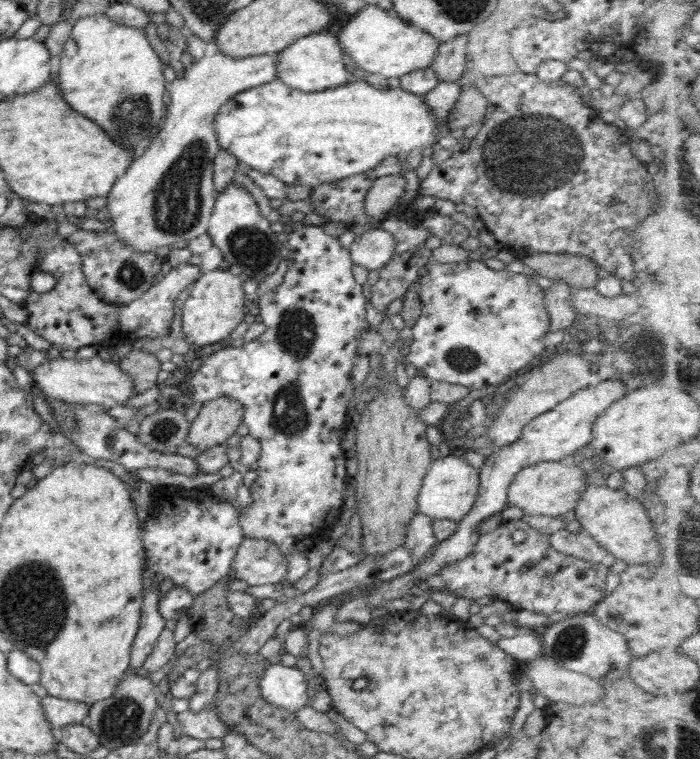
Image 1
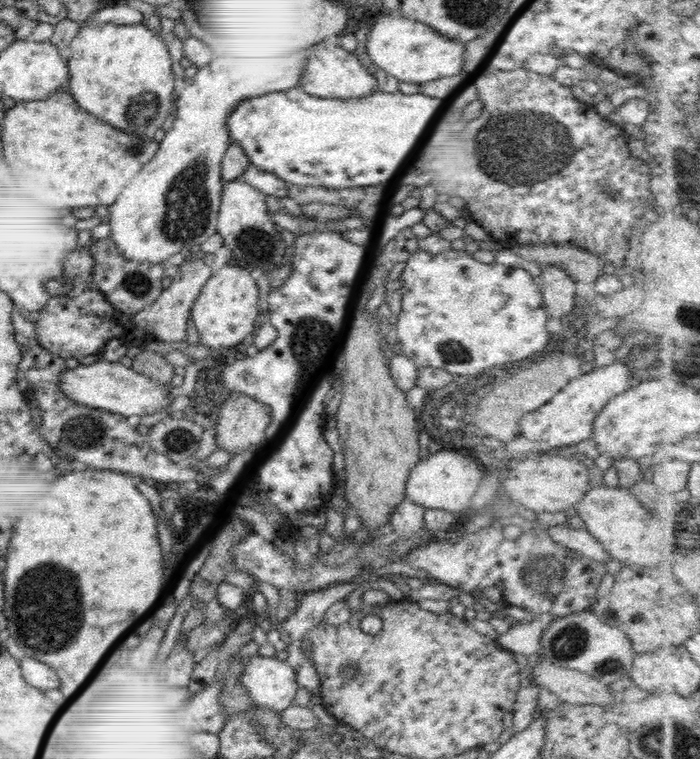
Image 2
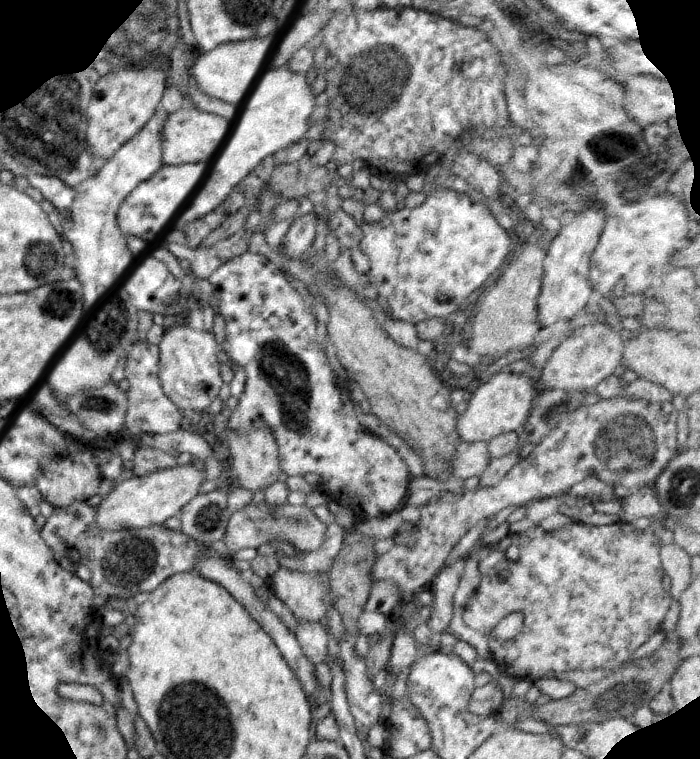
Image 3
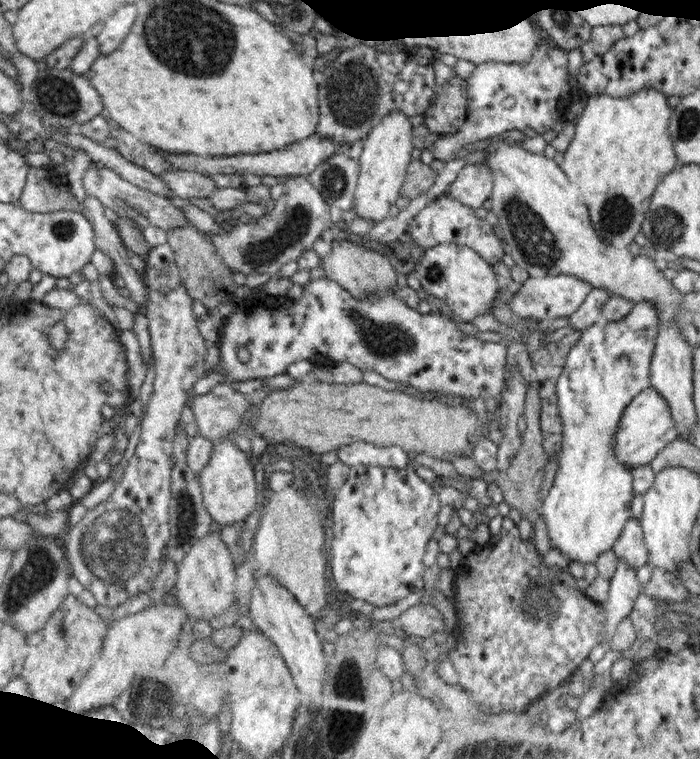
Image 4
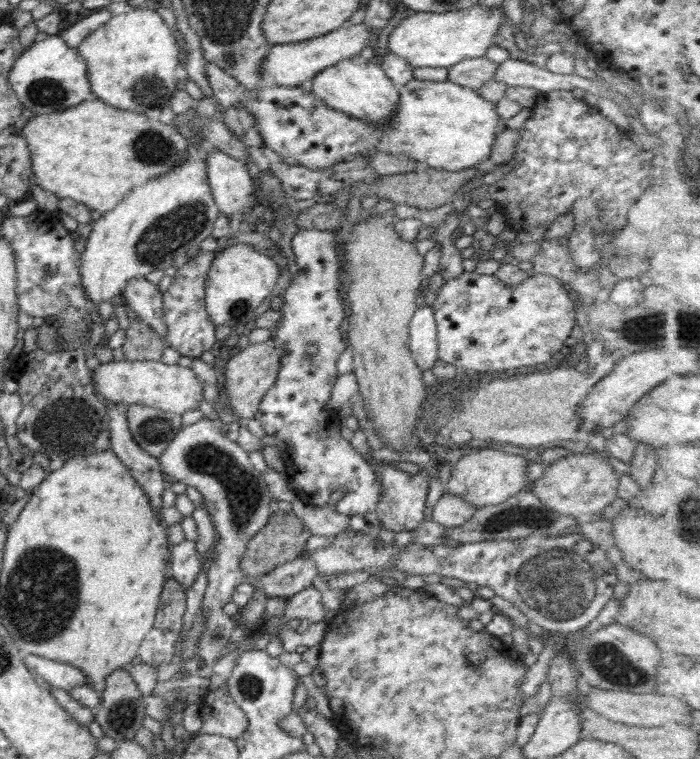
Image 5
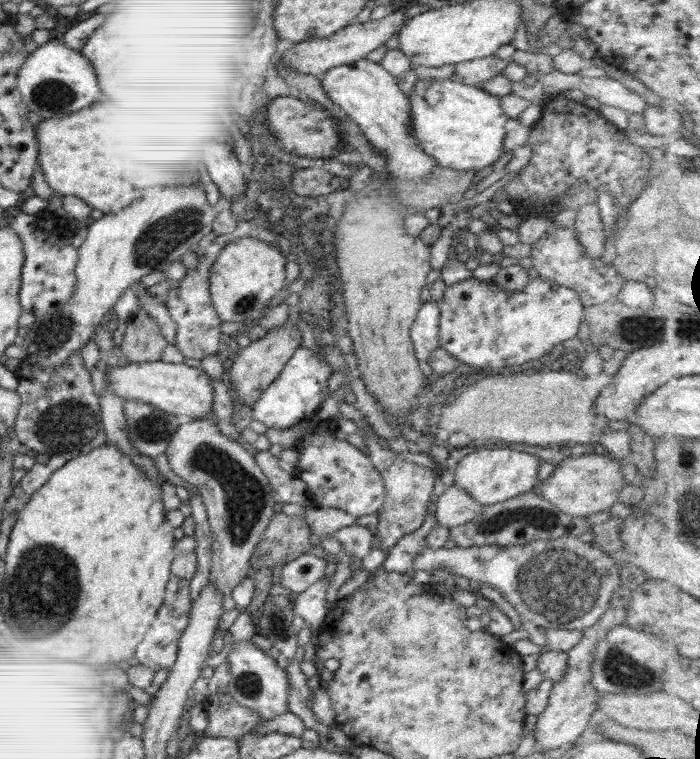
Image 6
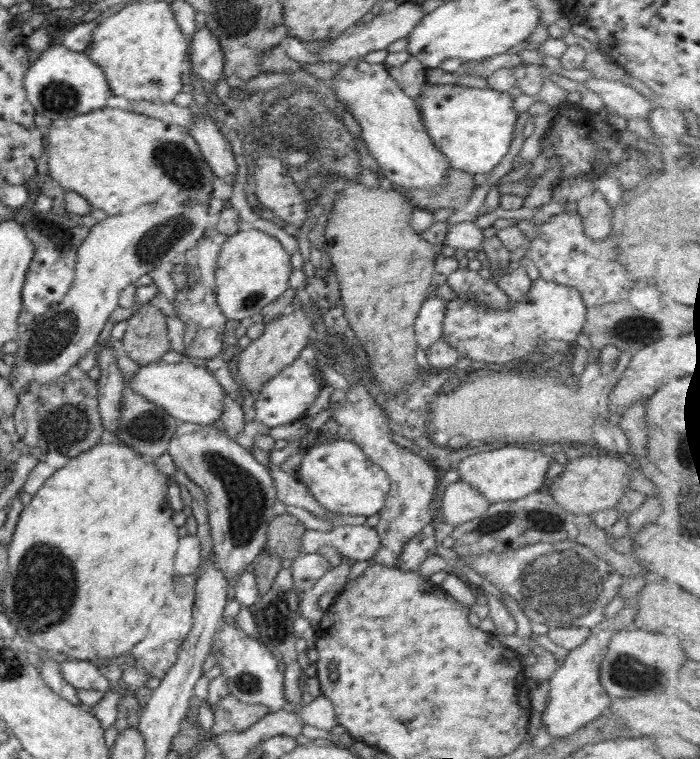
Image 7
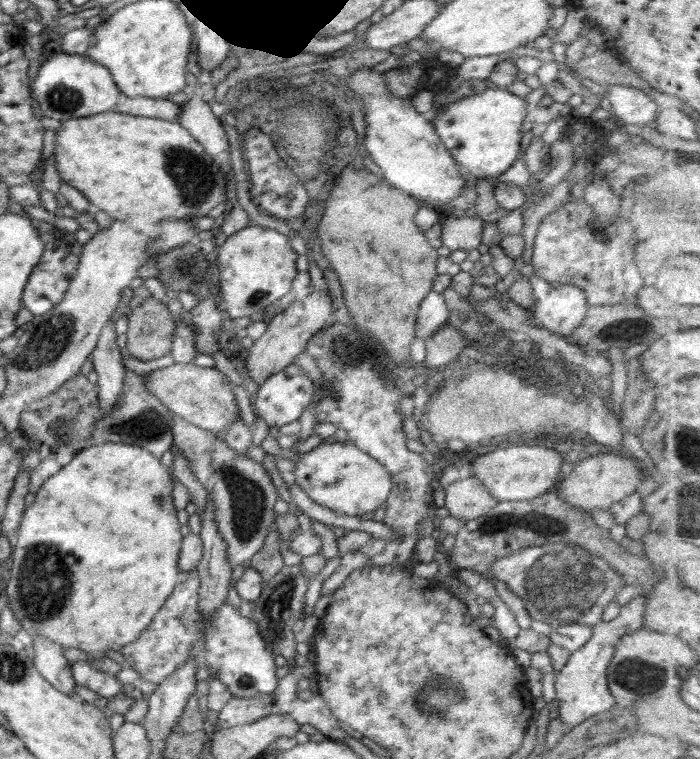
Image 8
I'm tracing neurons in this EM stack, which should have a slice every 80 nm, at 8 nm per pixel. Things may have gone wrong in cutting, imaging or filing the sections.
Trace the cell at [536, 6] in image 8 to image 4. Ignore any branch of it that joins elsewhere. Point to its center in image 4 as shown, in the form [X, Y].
[672, 506]

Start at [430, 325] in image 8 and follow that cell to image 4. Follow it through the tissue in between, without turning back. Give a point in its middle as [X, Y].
[369, 455]

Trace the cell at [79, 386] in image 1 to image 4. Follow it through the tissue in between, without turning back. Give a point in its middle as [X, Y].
[388, 149]

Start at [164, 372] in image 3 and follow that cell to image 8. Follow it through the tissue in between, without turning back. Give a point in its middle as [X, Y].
[256, 266]

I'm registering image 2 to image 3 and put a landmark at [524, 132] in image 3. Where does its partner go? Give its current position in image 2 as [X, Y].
[628, 266]

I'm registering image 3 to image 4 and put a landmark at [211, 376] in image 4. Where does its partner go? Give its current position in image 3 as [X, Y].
[434, 483]

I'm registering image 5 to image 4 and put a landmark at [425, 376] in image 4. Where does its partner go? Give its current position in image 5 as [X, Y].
[334, 306]

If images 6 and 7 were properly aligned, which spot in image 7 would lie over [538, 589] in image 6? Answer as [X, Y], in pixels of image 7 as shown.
[538, 589]

